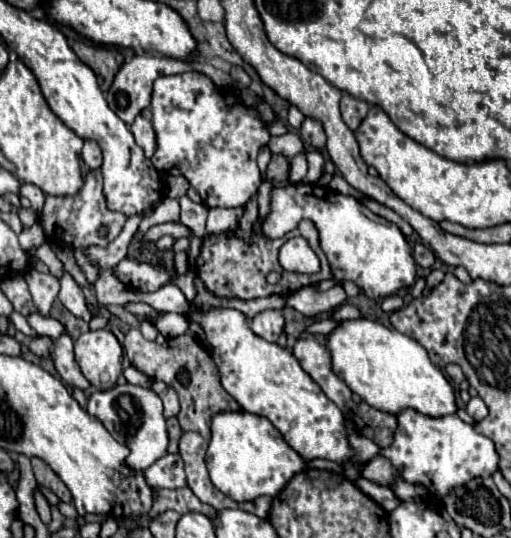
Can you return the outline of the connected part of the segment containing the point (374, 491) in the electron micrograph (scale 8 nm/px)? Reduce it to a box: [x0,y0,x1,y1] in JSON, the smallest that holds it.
[355,477,401,513]

